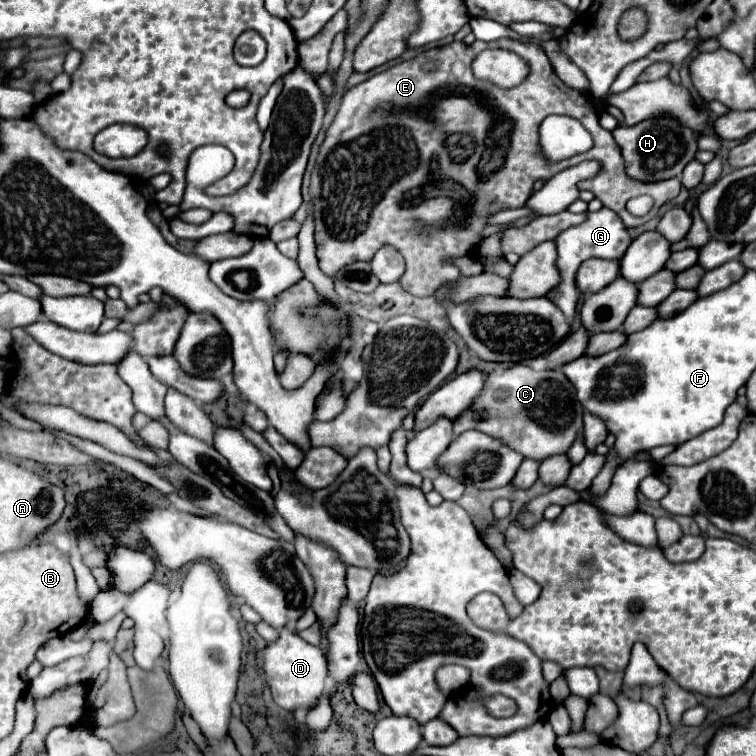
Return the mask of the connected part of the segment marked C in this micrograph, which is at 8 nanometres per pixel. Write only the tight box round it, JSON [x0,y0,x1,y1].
[454,365,582,461]

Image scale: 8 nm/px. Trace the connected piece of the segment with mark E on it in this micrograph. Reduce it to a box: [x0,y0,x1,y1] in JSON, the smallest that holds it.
[310,37,680,297]

